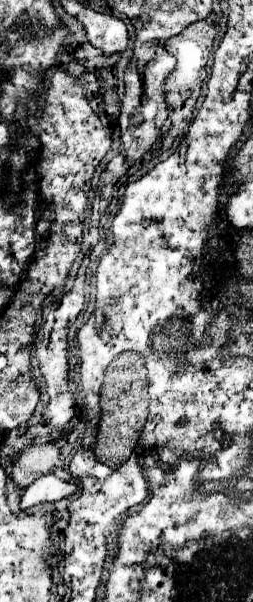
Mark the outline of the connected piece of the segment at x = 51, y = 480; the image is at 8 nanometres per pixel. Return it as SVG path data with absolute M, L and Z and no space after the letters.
M43 475L43 477L39 477L37 481L33 481L25 489L25 493L21 497L21 509L25 511L25 509L29 509L33 505L39 505L39 503L59 501L63 497L71 497L75 491L77 491L75 483L61 481L55 475Z

